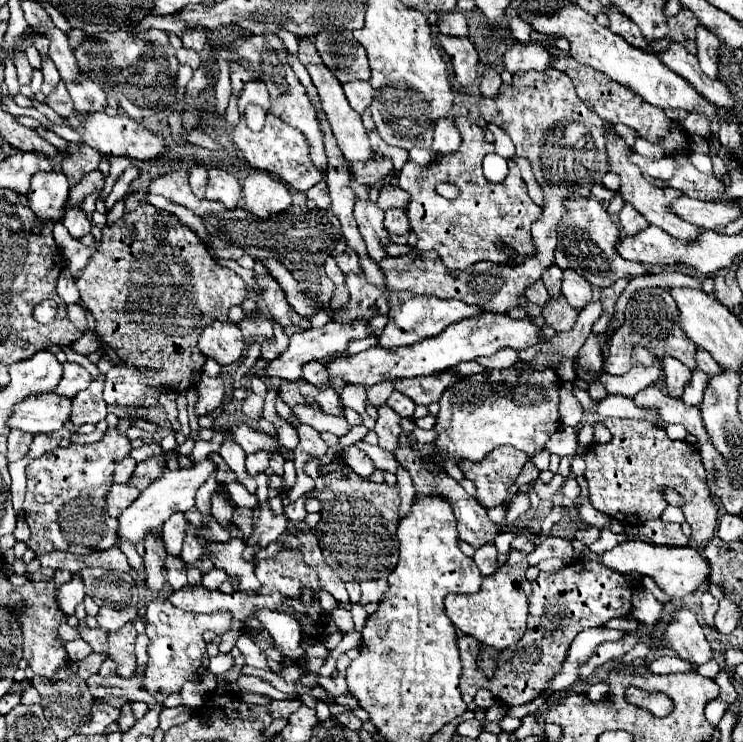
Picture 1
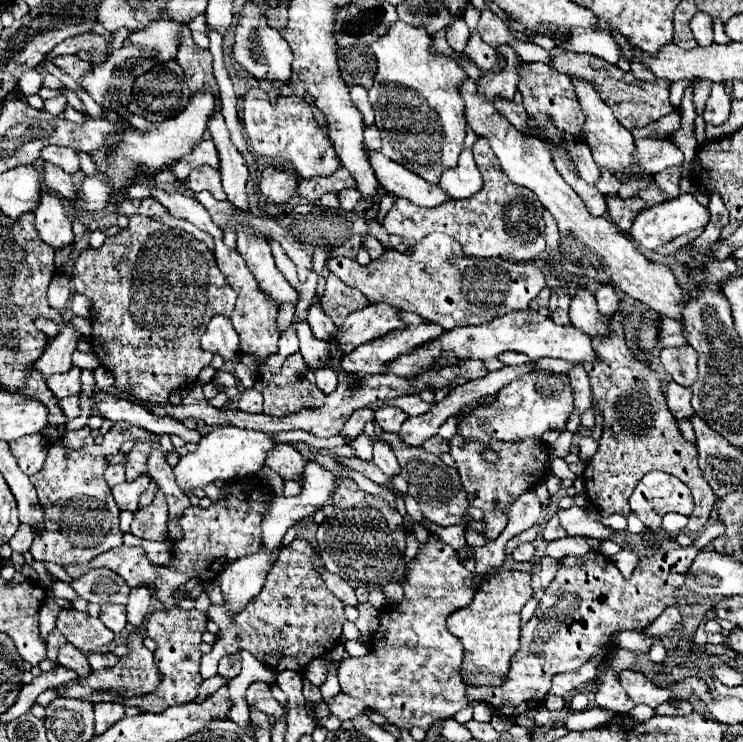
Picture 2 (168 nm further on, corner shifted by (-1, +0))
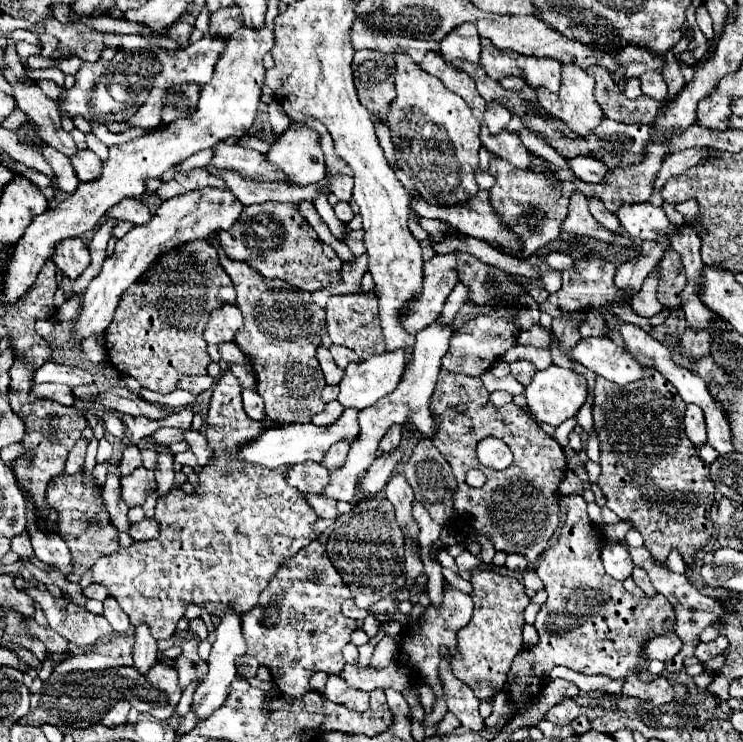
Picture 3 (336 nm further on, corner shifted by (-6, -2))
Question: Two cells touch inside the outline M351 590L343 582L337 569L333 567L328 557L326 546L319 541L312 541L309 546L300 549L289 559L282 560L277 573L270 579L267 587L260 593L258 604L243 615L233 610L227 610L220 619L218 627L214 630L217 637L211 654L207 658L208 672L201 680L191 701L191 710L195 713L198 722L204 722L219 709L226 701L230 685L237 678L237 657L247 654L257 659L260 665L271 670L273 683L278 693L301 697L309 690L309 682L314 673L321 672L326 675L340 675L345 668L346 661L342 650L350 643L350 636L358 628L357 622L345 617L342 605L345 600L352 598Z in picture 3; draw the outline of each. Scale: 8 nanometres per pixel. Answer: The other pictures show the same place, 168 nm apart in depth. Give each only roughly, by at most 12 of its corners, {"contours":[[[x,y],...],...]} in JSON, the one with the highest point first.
{"contours":[[[326,546],[282,560],[241,616],[278,693],[342,673],[358,628]],[[227,610],[214,630],[208,672],[191,701],[204,722],[226,701],[246,654],[239,612]]]}

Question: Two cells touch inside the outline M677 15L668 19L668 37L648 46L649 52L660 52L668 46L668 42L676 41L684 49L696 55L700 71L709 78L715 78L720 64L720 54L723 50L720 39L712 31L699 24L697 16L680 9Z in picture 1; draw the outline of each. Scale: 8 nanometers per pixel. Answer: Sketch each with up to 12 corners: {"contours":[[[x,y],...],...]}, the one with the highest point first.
{"contours":[[[680,9],[668,19],[668,37],[648,46],[660,52],[676,41],[696,55],[697,16]],[[700,24],[695,43],[700,71],[718,75],[720,39]]]}

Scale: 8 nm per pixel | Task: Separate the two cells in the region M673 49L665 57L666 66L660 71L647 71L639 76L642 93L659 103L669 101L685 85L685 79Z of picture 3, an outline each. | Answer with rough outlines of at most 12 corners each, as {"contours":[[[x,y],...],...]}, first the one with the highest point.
{"contours":[[[669,50],[662,69],[668,85],[666,101],[681,91],[686,82],[677,57]],[[647,71],[638,77],[642,93],[666,102],[668,85],[662,72]]]}

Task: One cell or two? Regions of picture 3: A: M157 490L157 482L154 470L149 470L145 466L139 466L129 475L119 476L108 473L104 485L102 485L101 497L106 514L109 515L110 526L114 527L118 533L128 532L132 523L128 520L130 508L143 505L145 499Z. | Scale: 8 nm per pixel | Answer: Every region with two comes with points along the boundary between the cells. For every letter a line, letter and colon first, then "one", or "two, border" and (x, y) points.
A: two, border (120, 477), (120, 496), (129, 508)

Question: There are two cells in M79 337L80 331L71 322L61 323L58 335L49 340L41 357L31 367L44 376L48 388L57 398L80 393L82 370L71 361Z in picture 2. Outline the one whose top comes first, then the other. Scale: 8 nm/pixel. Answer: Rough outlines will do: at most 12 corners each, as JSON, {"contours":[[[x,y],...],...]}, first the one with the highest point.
{"contours":[[[61,323],[31,369],[44,378],[68,373],[80,331]],[[73,365],[65,374],[45,378],[57,398],[79,395],[81,373]]]}

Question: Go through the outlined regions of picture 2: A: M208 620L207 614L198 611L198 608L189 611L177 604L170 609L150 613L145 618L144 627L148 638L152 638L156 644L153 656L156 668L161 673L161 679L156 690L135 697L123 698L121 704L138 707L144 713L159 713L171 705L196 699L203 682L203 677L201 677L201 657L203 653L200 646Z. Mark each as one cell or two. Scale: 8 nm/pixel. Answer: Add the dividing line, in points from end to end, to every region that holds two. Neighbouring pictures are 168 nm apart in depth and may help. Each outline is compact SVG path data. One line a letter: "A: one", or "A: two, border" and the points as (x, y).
A: one

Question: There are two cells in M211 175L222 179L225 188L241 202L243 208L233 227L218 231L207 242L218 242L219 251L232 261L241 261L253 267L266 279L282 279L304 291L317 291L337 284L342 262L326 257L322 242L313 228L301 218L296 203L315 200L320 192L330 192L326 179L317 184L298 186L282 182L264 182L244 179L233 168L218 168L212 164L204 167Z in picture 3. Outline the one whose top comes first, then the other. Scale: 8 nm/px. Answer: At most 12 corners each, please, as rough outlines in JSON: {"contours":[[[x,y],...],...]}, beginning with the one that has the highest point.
{"contours":[[[204,167],[242,206],[299,203],[330,192],[326,179],[298,186],[244,179],[233,168]],[[296,204],[244,206],[207,242],[266,279],[337,284],[342,262]]]}

